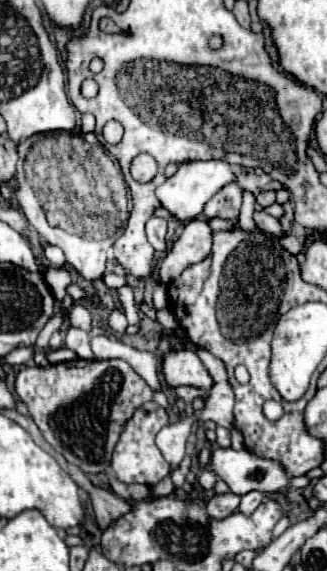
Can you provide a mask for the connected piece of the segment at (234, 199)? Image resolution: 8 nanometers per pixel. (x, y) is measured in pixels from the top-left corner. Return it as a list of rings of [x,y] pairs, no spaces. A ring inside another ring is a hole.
[[[232,181],[224,185],[206,205],[204,205],[204,215],[208,219],[220,217],[220,219],[238,219],[242,205],[242,191],[238,185]]]

